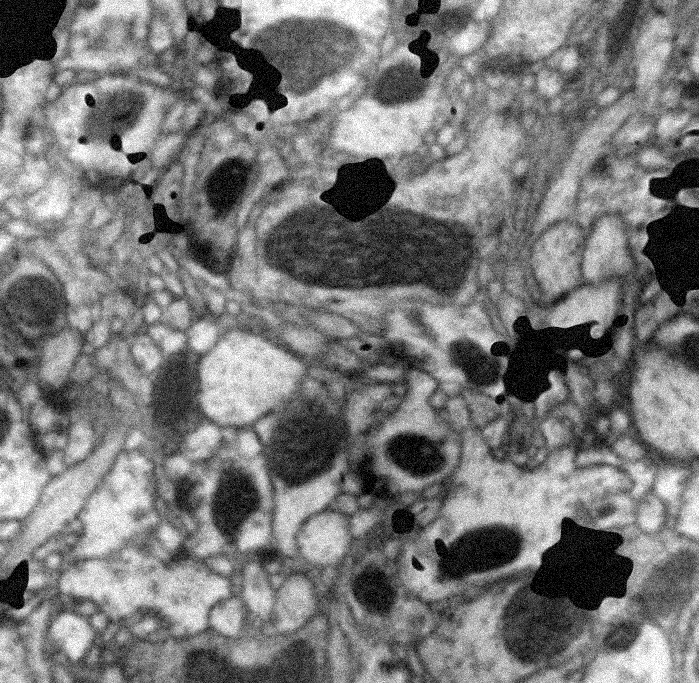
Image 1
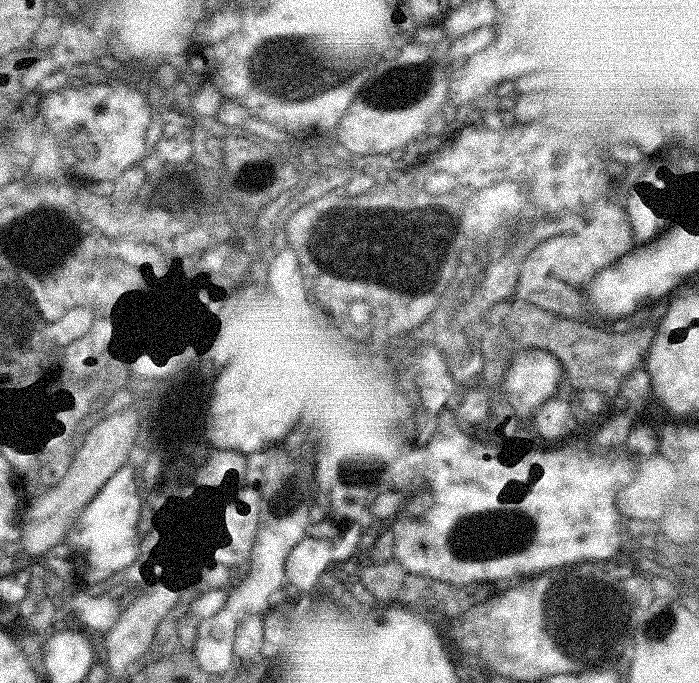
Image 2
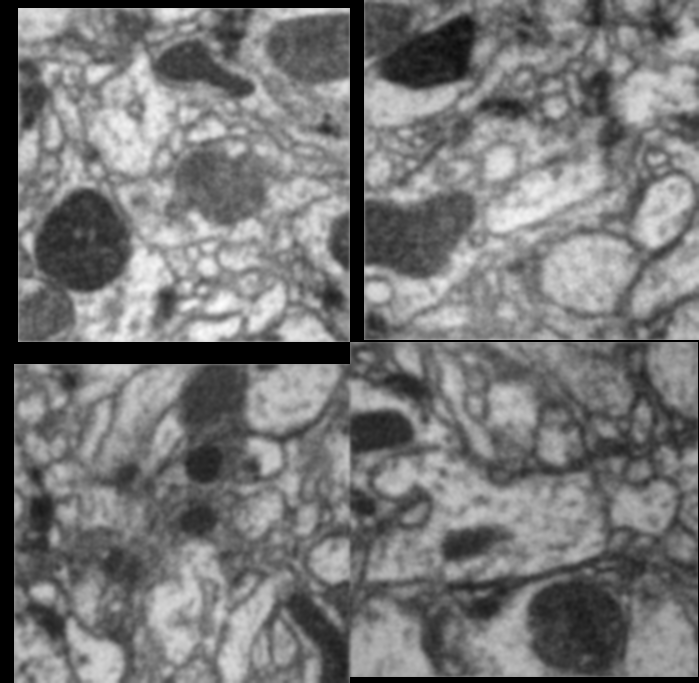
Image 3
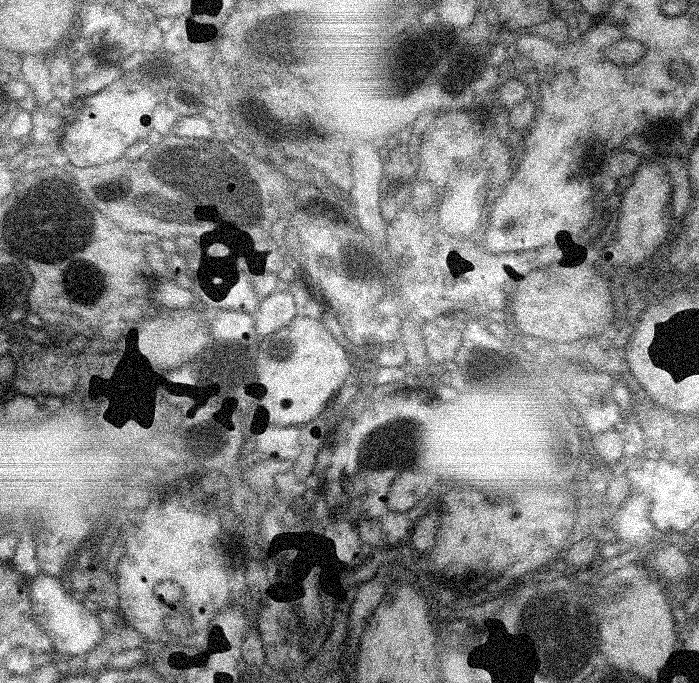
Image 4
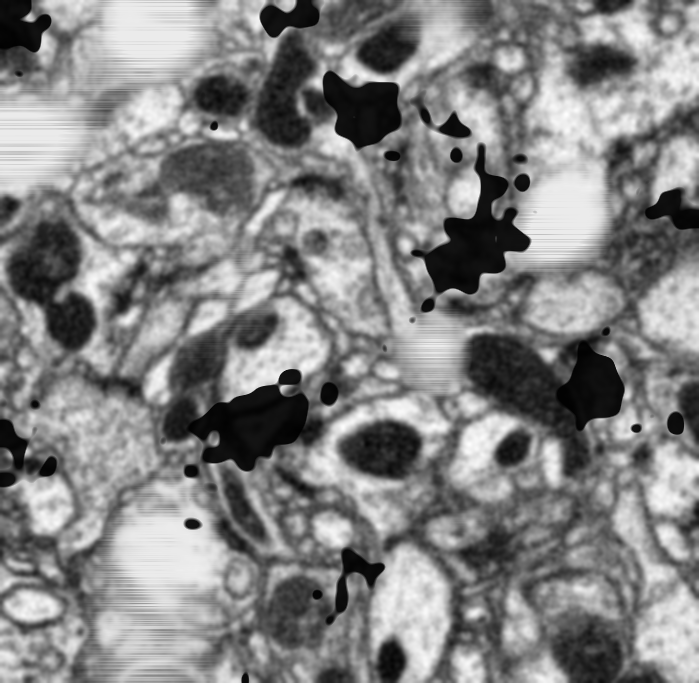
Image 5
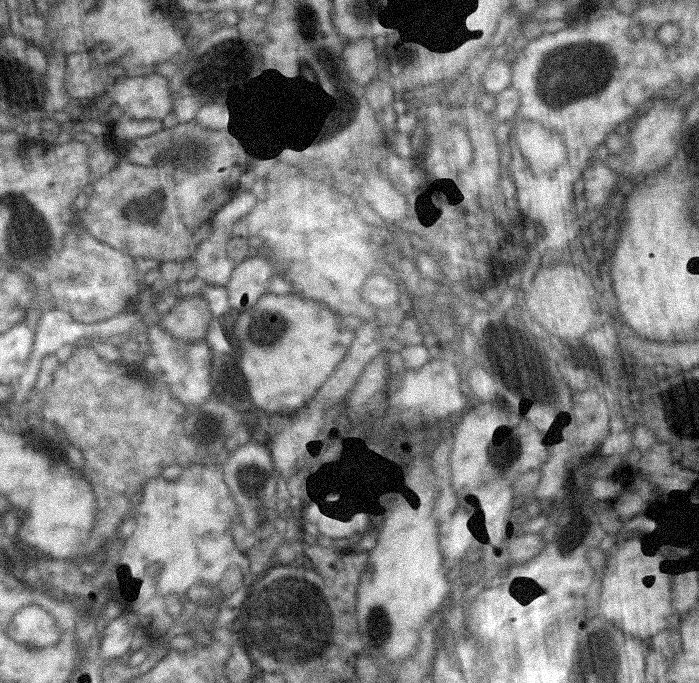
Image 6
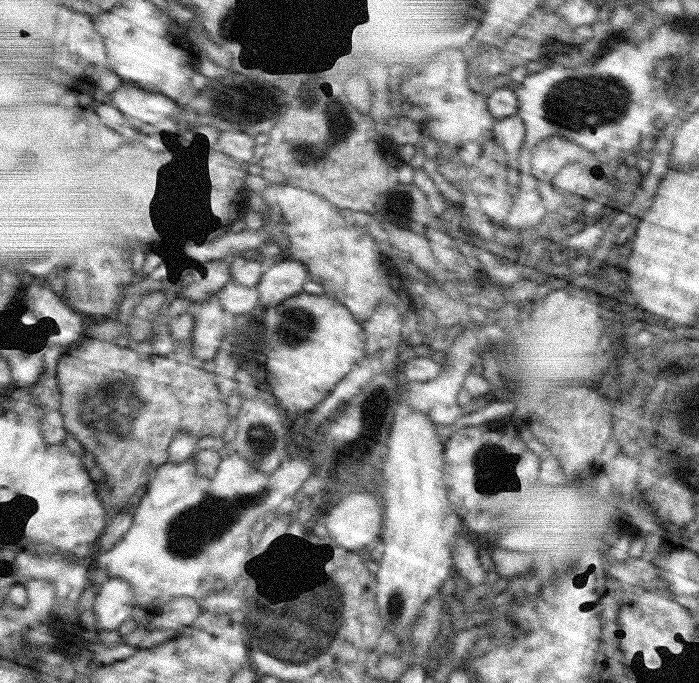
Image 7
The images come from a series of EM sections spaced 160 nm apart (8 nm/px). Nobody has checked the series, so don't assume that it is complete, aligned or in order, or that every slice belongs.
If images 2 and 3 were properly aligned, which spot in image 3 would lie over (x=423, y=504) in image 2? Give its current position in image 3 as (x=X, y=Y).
(x=413, y=508)

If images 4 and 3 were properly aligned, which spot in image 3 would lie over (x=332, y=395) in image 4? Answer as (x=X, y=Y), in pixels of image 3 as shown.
(x=330, y=405)

